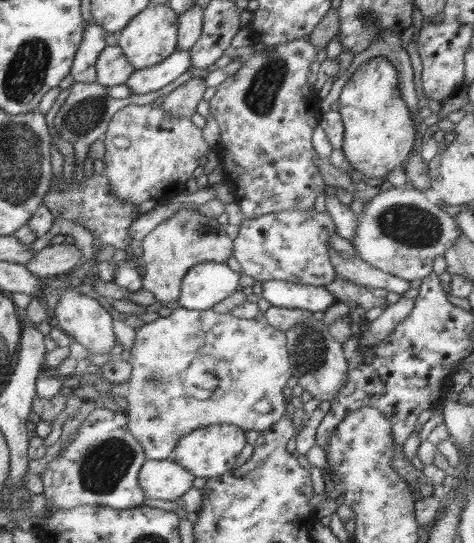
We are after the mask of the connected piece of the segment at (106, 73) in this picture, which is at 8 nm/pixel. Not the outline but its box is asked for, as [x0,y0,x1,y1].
[96,46,134,87]

